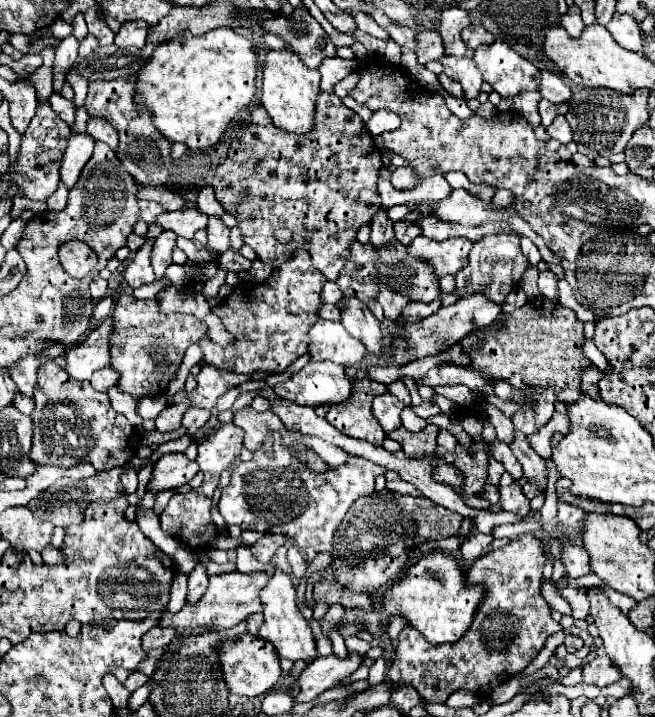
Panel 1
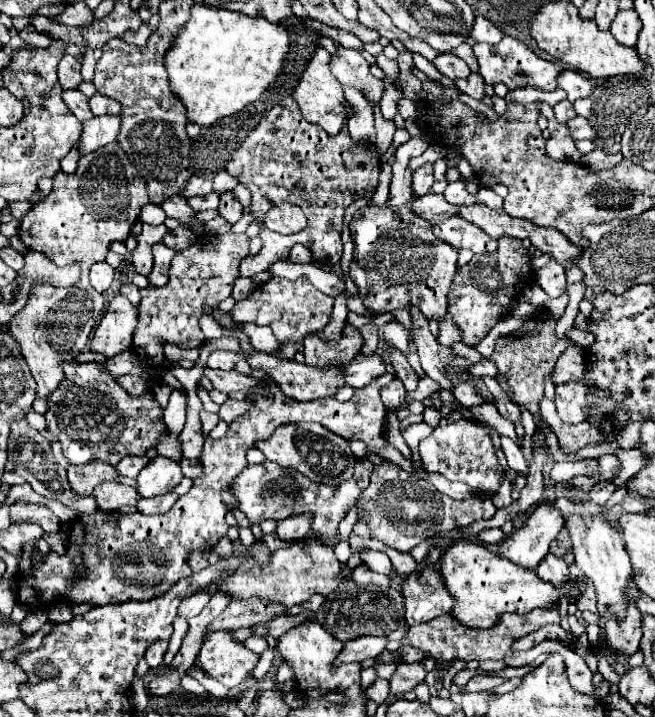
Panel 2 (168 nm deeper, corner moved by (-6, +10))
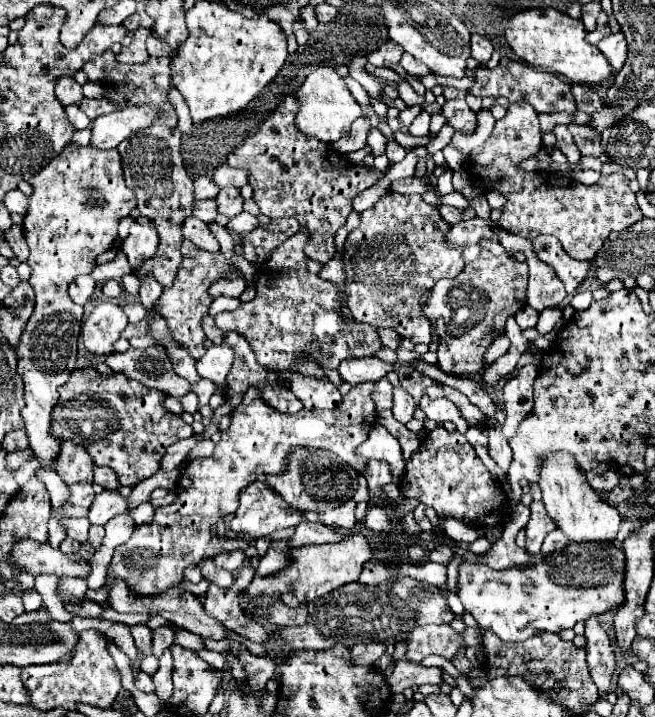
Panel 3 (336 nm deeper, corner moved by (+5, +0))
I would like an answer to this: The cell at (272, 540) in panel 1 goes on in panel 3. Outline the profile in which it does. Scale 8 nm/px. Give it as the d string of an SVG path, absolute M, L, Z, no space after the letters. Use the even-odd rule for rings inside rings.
M302 521L296 527L294 539L290 539L290 547L304 547L304 545L330 545L342 543L344 535L334 527L326 527L322 523L308 523Z

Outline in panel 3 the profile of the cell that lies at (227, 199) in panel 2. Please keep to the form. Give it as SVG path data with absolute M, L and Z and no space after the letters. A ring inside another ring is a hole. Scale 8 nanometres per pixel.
M224 187L218 197L218 213L226 215L226 217L234 217L238 213L242 213L242 205L244 205L244 197L240 195L240 189L236 187Z

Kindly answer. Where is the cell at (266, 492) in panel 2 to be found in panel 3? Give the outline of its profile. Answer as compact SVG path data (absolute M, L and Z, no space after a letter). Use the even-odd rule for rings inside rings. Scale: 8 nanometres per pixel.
M262 481L250 483L240 491L240 507L232 519L232 531L244 533L248 539L258 539L276 529L296 527L302 515L290 515L288 509L288 503L272 493Z

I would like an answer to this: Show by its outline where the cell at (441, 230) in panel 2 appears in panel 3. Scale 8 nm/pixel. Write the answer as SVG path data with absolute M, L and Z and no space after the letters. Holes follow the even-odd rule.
M480 217L466 219L466 221L460 221L458 225L450 227L448 241L458 247L478 244L482 238L498 241L498 235L494 233L496 225L498 225L498 221L492 221L492 219L480 219Z

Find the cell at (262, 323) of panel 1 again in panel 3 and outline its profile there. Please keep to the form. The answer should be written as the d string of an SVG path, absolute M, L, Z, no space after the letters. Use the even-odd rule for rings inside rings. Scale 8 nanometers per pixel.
M300 229L274 248L267 265L269 268L280 267L280 272L284 273L276 273L276 279L264 285L256 279L256 297L252 301L242 303L232 313L220 313L214 317L222 331L236 331L246 337L258 363L276 373L282 387L290 387L290 379L286 375L292 373L292 363L298 357L310 357L324 365L324 369L338 369L342 361L374 355L382 347L376 327L368 323L348 323L340 315L342 293L338 287L314 273L308 273L308 258L303 252L308 237L310 231Z

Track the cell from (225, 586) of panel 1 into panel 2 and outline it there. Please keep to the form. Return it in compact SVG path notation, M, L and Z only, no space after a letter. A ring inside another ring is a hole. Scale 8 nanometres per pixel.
M313 537L303 539L303 543L305 549L299 547L299 543L291 543L291 547L281 547L273 551L267 563L257 563L255 559L249 559L237 569L227 571L219 583L219 591L231 595L237 601L259 597L267 603L283 605L285 609L307 601L313 593L321 593L327 597L339 585L335 581L335 575L341 571L343 565L335 559L331 543L315 541Z

